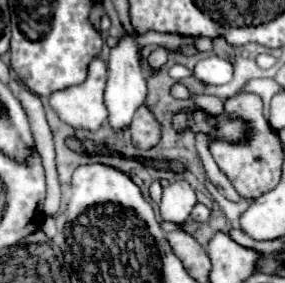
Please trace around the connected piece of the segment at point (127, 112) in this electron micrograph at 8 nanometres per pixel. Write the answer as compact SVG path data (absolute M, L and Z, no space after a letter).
M123 33L117 41L117 45L111 49L109 53L109 77L107 77L107 87L105 87L105 105L109 109L109 125L119 131L131 125L131 119L135 115L135 111L143 105L145 95L147 95L147 85L145 85L145 71L143 71L143 63L139 57L139 49L141 49L141 41L137 35L131 33Z

